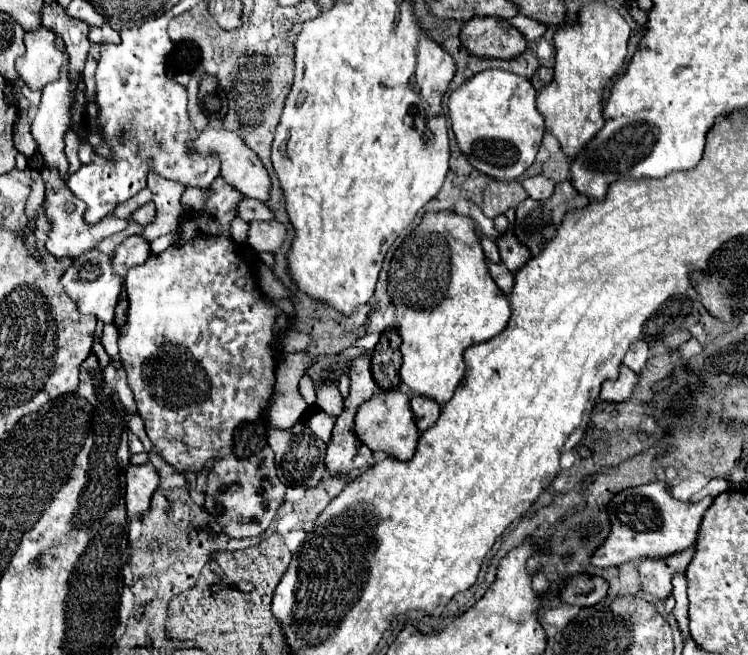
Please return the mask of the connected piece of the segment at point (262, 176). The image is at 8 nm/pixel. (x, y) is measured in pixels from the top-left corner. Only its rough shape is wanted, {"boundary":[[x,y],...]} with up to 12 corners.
{"boundary":[[207,126],[199,154],[221,158],[221,176],[247,198],[269,200],[271,178],[239,134]]}

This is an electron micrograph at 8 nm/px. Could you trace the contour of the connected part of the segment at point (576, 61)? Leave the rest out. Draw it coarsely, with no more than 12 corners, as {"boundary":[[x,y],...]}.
{"boundary":[[607,4],[553,36],[537,96],[571,160],[605,126],[631,28]]}

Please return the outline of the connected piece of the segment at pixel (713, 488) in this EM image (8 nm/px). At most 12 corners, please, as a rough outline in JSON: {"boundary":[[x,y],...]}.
{"boundary":[[713,478],[701,488],[691,502],[705,496],[719,496],[729,490],[729,482],[723,478]]}

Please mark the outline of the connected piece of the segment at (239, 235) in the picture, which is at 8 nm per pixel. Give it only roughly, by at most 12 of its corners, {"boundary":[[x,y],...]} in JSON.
{"boundary":[[237,218],[231,226],[235,242],[247,240],[249,222]]}

